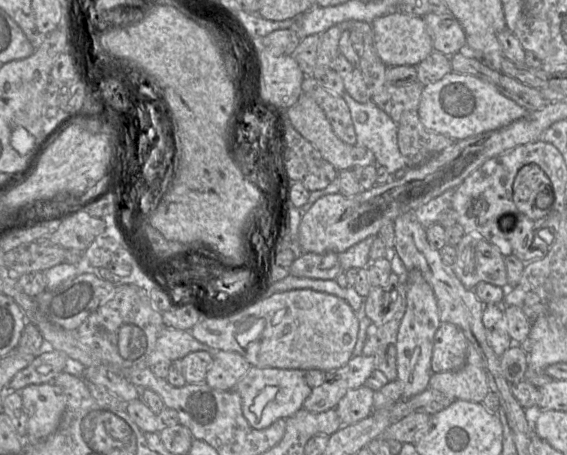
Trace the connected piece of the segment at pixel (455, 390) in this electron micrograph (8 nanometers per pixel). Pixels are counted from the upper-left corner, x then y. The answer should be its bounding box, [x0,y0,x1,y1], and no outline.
[429,342,490,403]

